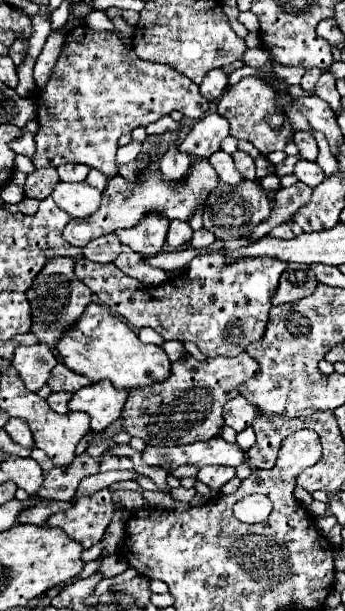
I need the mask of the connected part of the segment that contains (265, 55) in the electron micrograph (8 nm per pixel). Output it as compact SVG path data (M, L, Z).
M252 48L252 50L246 50L246 56L242 56L242 62L248 64L248 66L266 66L270 62L270 52L266 48Z

